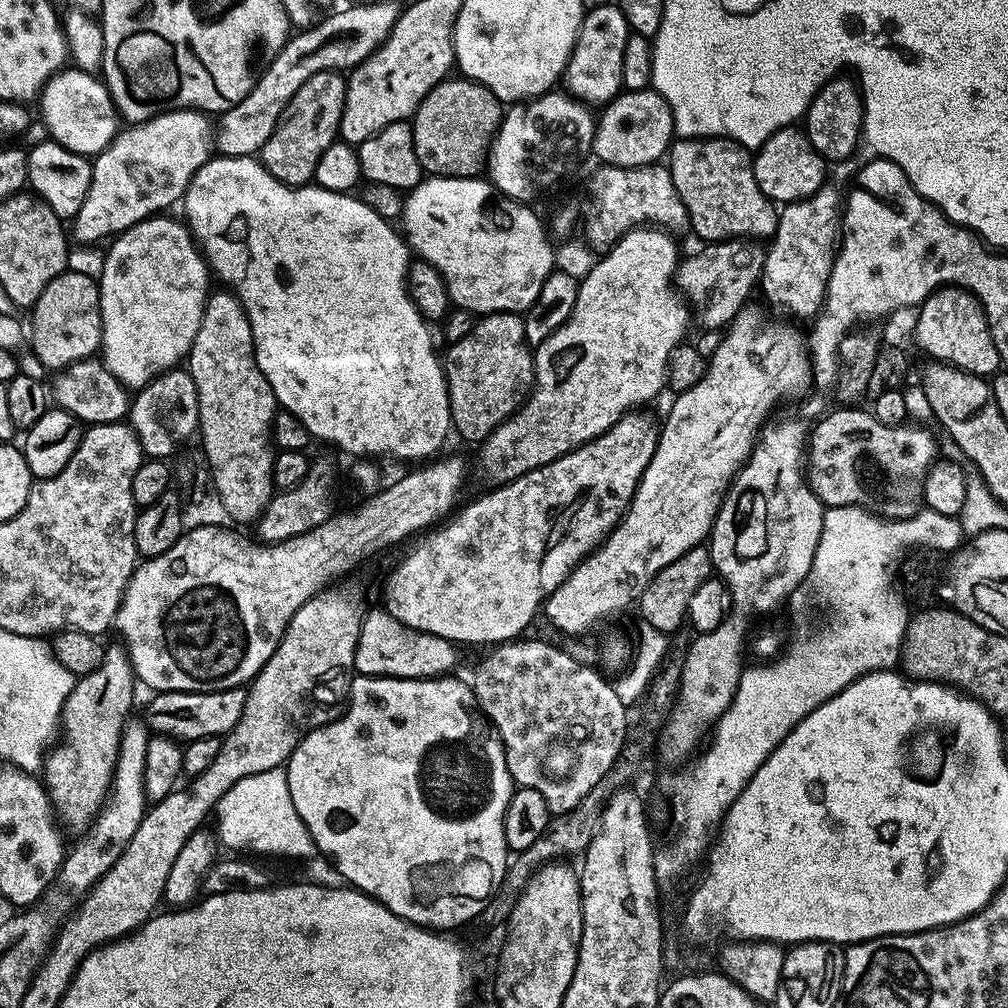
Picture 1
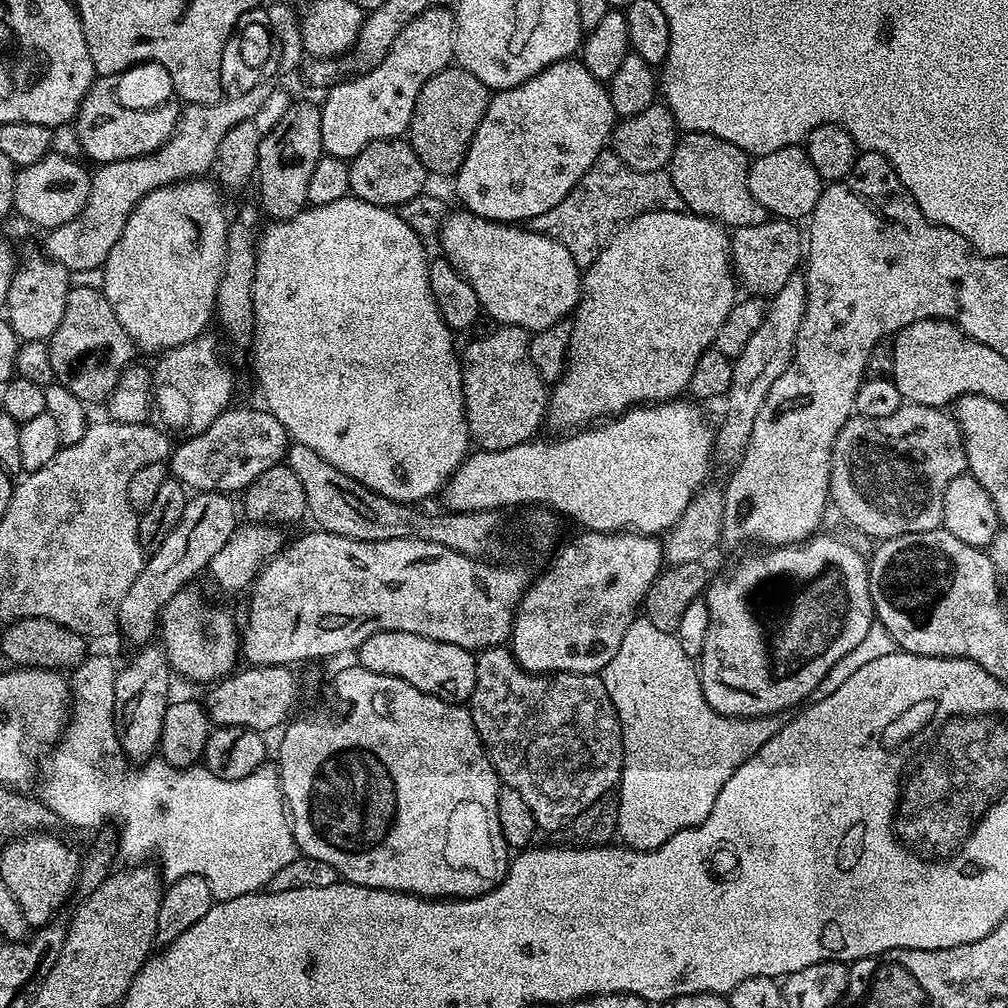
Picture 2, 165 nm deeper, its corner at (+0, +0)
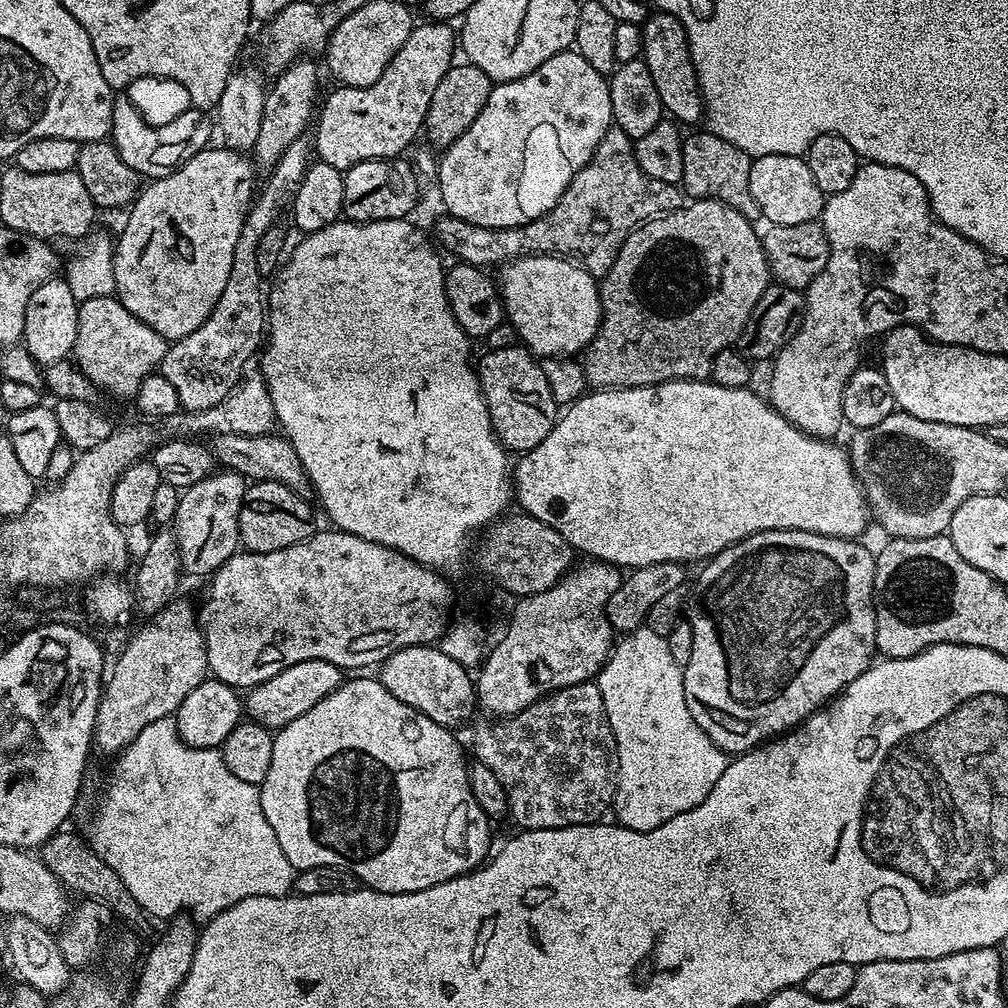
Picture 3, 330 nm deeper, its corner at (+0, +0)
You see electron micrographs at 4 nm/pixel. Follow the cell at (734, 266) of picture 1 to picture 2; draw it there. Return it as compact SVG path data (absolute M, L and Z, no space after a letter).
M769 218L758 226L737 228L731 233L732 262L735 275L745 293L755 294L761 298L771 298L782 286L797 275L796 267L801 267L802 257L806 252L806 244L802 232L791 220Z

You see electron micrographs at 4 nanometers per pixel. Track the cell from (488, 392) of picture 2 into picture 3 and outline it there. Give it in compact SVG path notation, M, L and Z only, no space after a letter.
M527 347L494 348L485 353L480 364L478 360L478 375L492 429L509 453L526 453L538 446L557 422L558 405L550 394L550 382L542 374L540 360Z

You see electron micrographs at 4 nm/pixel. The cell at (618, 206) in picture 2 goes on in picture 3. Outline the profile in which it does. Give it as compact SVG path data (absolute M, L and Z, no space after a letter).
M613 126L584 167L576 169L558 202L544 212L545 216L529 219L523 228L483 228L444 214L436 224L435 239L438 244L440 239L439 247L445 253L453 252L463 263L477 266L499 265L525 254L560 253L568 258L588 256L588 271L600 278L612 269L620 247L635 228L653 216L676 212L685 203L685 193L677 185L651 180L644 173L636 161L632 137Z

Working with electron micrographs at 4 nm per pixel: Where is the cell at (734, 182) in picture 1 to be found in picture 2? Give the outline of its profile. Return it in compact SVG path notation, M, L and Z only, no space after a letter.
M684 132L676 141L670 175L689 213L704 216L735 230L758 226L770 218L748 185L749 153L709 132Z

